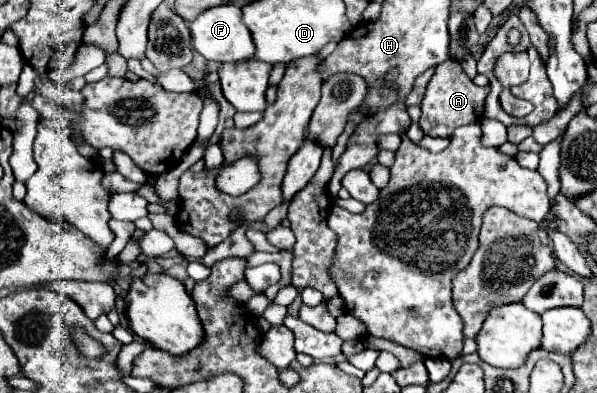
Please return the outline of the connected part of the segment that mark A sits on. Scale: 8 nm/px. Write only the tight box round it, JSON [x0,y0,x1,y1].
[419,60,489,138]

